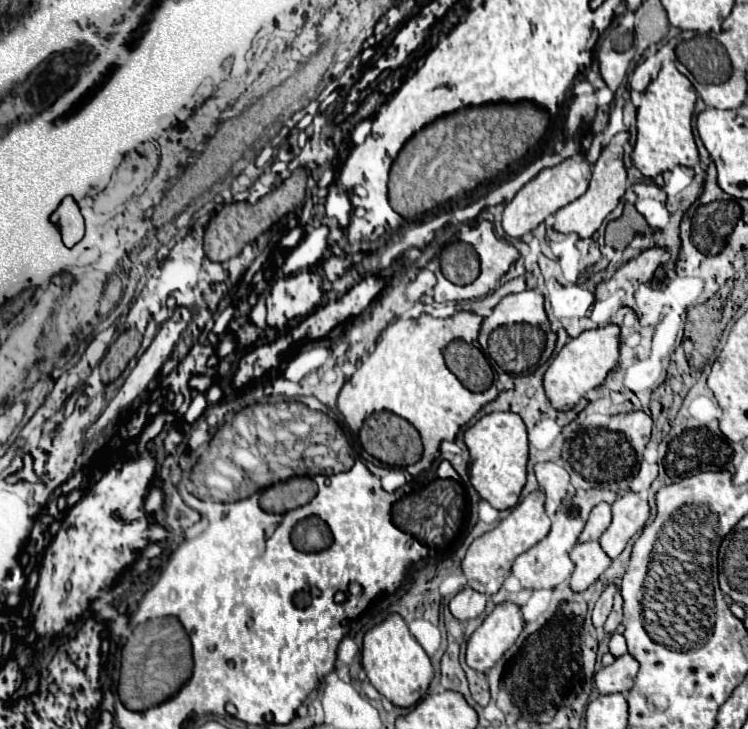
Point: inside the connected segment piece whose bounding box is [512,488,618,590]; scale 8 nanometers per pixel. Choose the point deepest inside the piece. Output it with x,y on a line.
547,564

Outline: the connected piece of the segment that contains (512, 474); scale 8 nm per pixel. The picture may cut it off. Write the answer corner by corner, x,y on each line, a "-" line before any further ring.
490,412
464,432
464,444
470,450
470,482
476,492
496,510
516,506
526,484
528,436
522,418
514,412

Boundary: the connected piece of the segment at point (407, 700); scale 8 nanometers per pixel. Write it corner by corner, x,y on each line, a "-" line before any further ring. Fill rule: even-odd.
390,614
384,622
376,624
364,634
362,646
362,666
368,674
372,686
386,696
396,706
414,706
428,690
428,684
434,676
432,664
424,648
408,632
408,626
400,614

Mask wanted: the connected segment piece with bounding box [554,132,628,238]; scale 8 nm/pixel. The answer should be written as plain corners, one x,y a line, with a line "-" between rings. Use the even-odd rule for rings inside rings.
620,132
616,134
608,146
600,152
598,162
592,168
592,178
590,186
586,190
586,194
582,194
580,198
576,198
574,202
570,202
568,206
560,208
554,218
554,230
562,232
562,234
578,234
580,238
592,238
592,234
602,226
602,222
606,220
606,216
618,206
620,198
626,192
626,168
622,164
622,154
624,154
624,144
628,142
628,132

